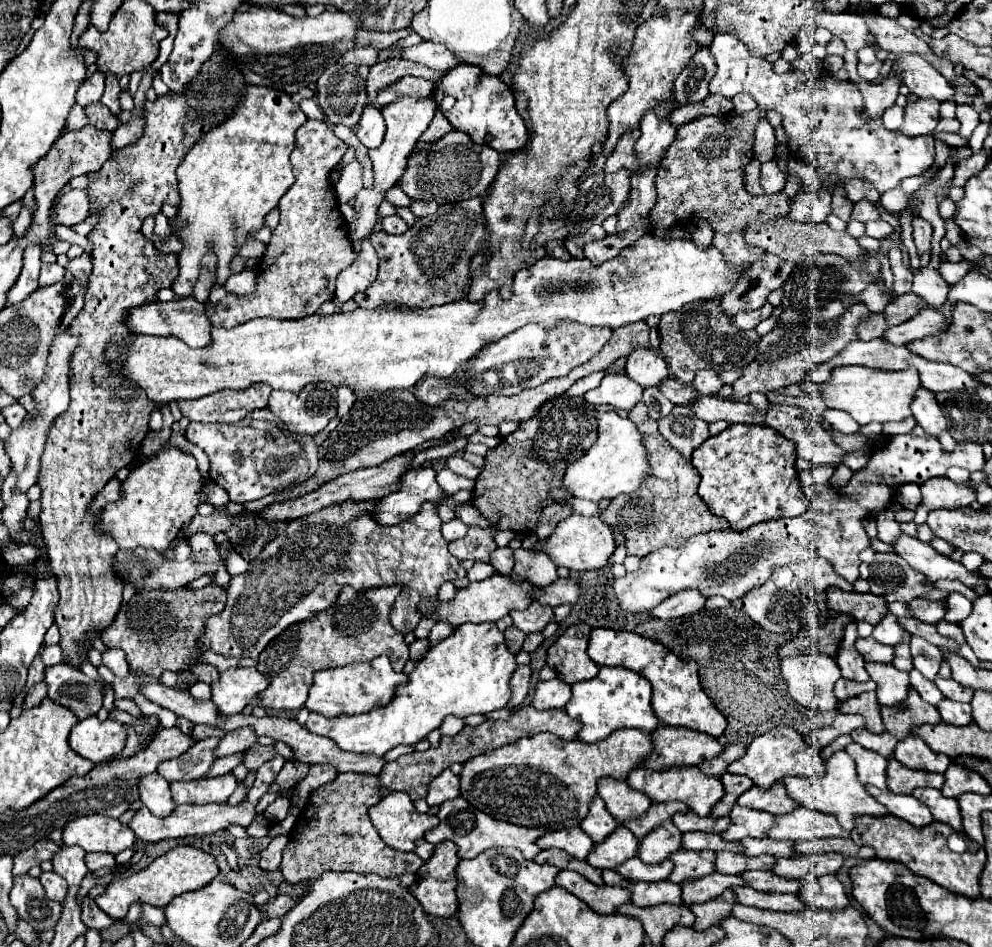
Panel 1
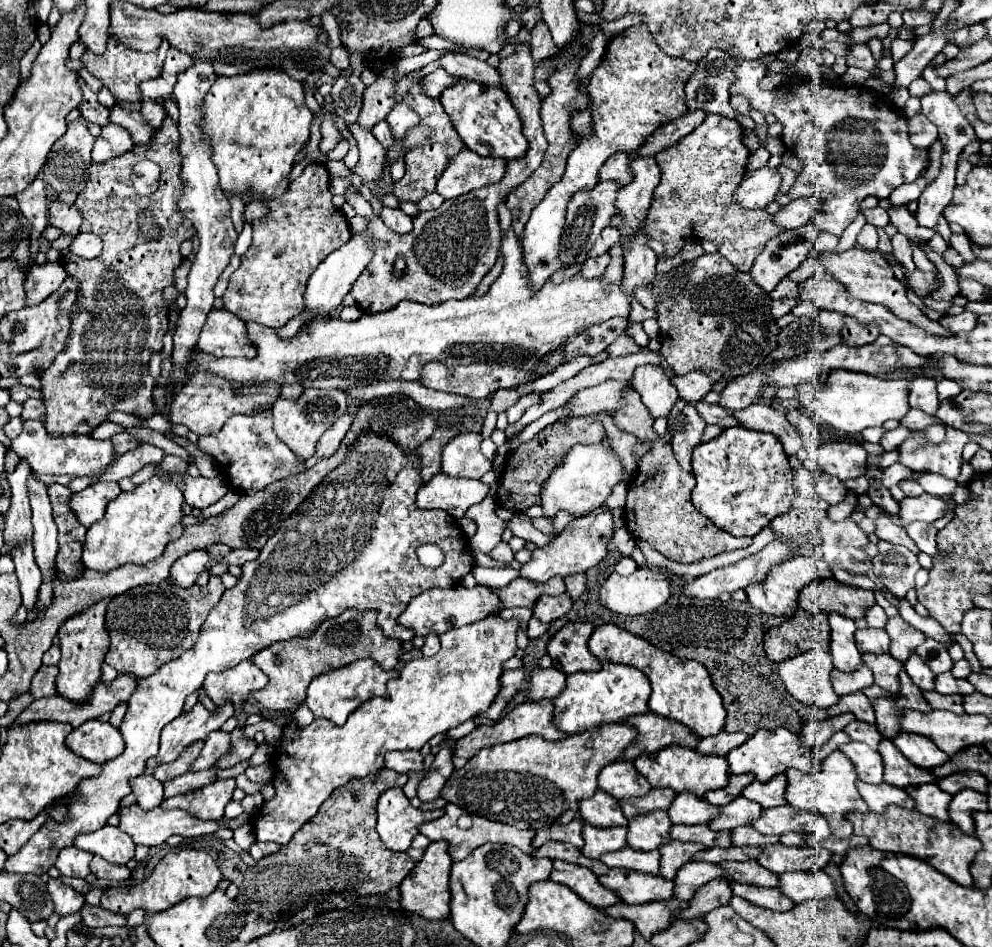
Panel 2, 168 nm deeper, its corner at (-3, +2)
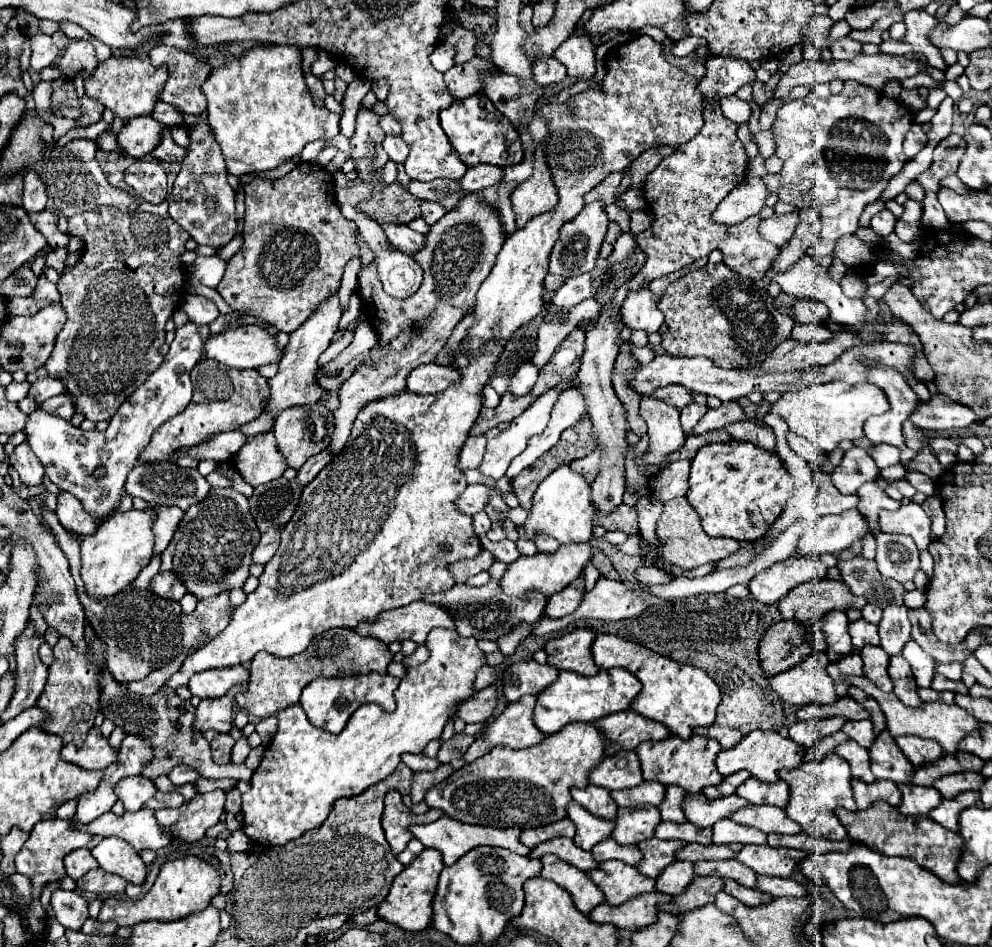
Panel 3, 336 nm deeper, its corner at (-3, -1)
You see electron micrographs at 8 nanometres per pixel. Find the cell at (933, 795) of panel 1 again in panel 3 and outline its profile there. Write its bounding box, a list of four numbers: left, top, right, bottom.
[898,784,942,816]

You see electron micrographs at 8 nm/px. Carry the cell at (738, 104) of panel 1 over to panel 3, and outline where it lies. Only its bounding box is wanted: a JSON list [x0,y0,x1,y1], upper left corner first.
[720,96,750,124]

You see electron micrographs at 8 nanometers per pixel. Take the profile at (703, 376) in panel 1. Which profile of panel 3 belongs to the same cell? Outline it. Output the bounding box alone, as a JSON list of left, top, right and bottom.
[652,384,692,408]

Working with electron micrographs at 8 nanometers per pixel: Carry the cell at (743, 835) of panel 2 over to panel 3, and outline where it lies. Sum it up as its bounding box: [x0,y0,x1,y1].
[712,818,766,844]

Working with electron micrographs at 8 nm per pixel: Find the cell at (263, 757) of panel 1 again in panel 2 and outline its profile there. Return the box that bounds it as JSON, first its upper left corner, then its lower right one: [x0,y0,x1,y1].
[218,727,258,769]

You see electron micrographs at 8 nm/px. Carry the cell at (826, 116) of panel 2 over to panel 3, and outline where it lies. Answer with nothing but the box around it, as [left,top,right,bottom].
[770,83,914,256]

